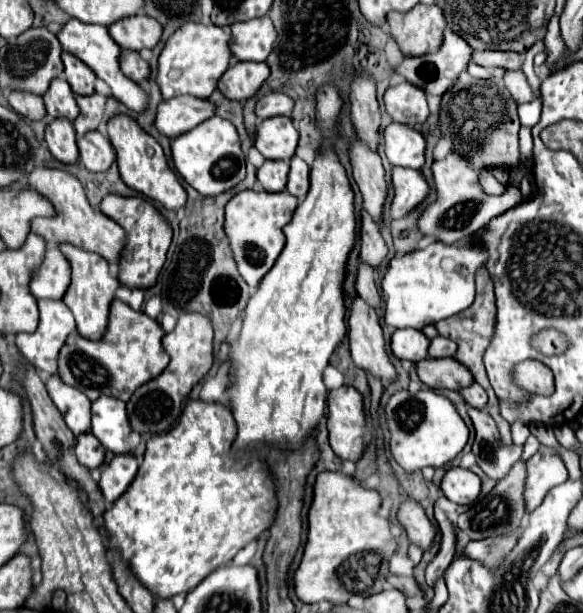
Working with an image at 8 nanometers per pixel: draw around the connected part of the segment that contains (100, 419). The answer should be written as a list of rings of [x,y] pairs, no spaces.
[[[106,395],[98,397],[92,403],[92,433],[108,451],[116,455],[130,453],[126,439],[132,433],[132,427],[126,415],[126,403]]]

